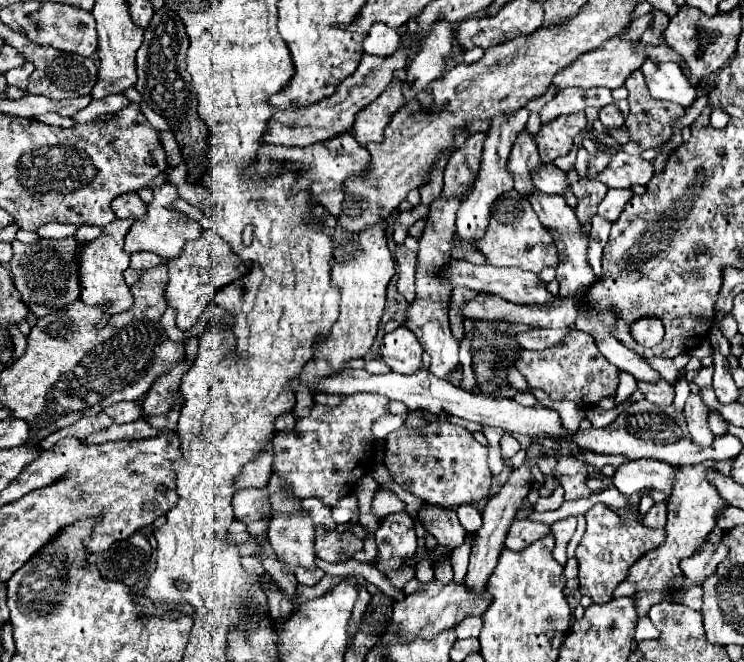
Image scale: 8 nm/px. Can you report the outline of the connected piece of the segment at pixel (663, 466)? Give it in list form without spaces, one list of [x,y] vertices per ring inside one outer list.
[[[641,458],[619,466],[613,484],[627,496],[633,496],[643,488],[655,488],[669,496],[677,472],[679,466],[667,466],[667,462],[659,462],[655,458]]]

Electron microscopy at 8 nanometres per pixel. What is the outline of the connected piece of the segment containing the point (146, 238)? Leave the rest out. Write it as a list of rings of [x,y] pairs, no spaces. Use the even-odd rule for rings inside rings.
[[[165,182],[163,186],[155,188],[153,192],[153,200],[147,204],[147,214],[143,218],[139,218],[137,222],[133,222],[133,226],[129,228],[127,236],[125,236],[125,250],[129,254],[133,252],[155,252],[161,258],[177,258],[183,252],[185,242],[197,240],[203,232],[199,222],[189,220],[183,212],[179,212],[173,204],[175,200],[179,200],[179,190],[175,184]]]

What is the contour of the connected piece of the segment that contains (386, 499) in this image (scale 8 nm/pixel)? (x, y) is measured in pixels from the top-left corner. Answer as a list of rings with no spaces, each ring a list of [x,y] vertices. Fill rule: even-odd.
[[[379,490],[373,498],[373,512],[383,512],[383,514],[395,514],[395,512],[401,512],[403,510],[403,502],[391,494],[391,492],[383,492]]]

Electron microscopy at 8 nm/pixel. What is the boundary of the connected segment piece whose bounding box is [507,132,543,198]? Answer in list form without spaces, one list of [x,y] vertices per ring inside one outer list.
[[[521,132],[517,136],[517,140],[515,140],[513,150],[511,150],[511,158],[509,158],[507,170],[509,170],[509,174],[515,180],[515,190],[519,194],[525,194],[525,198],[535,192],[535,186],[533,186],[533,178],[531,176],[535,174],[535,170],[541,164],[543,162],[539,158],[535,140],[527,132]]]

